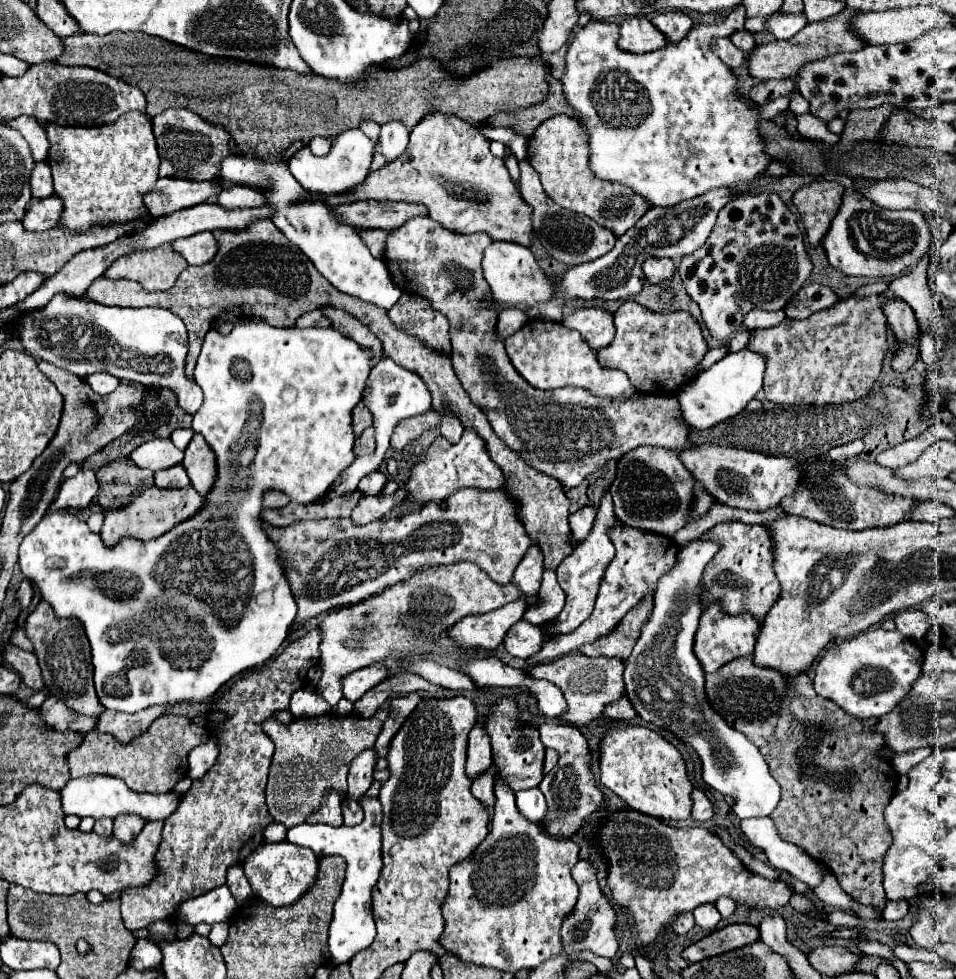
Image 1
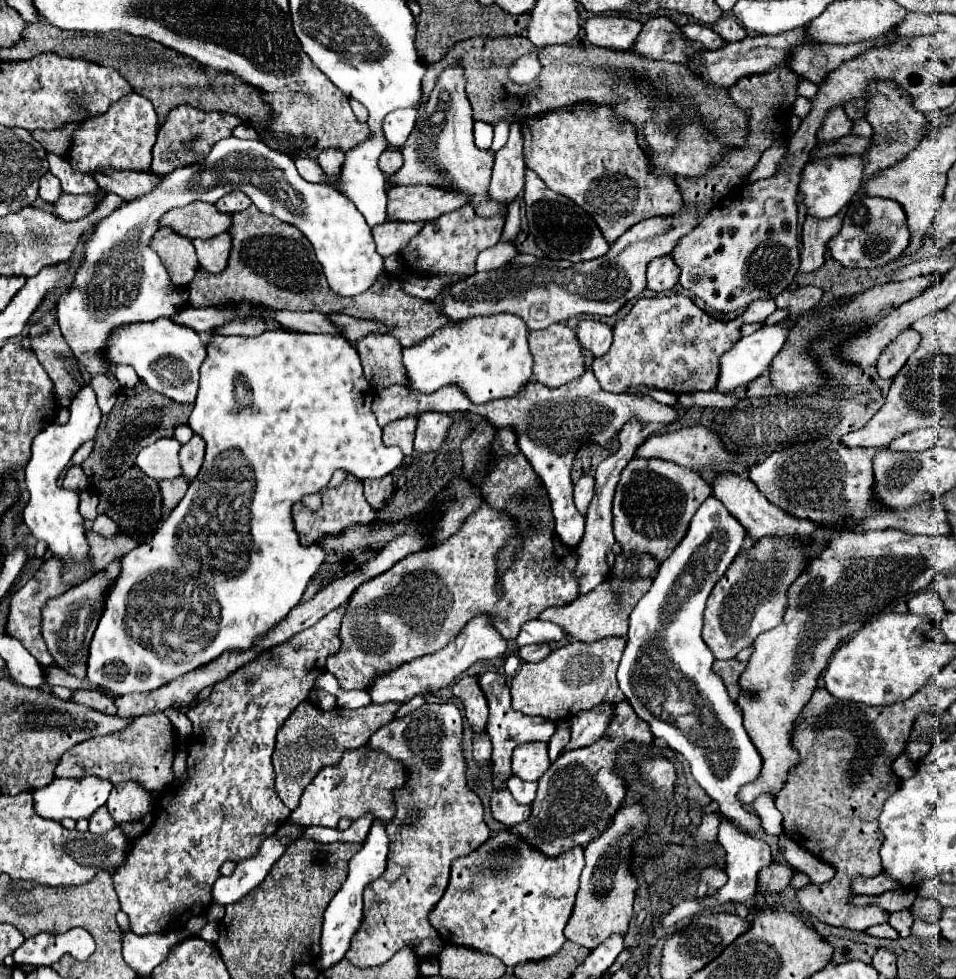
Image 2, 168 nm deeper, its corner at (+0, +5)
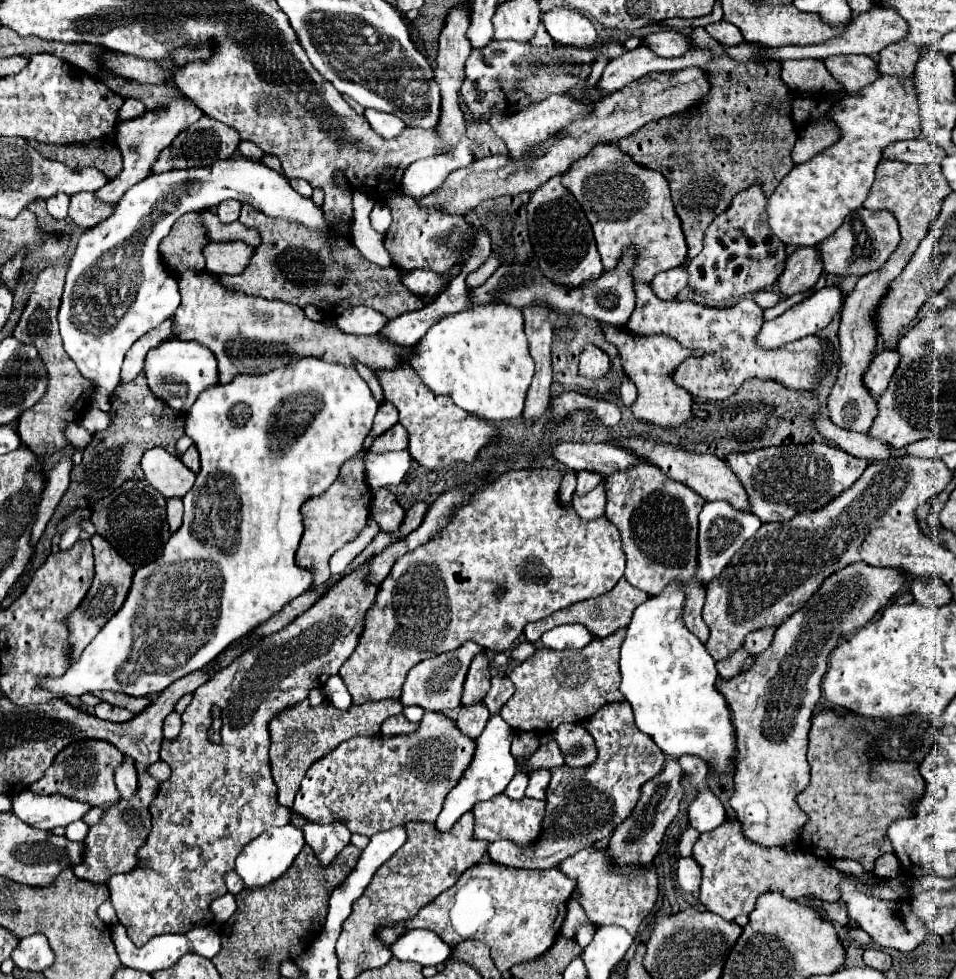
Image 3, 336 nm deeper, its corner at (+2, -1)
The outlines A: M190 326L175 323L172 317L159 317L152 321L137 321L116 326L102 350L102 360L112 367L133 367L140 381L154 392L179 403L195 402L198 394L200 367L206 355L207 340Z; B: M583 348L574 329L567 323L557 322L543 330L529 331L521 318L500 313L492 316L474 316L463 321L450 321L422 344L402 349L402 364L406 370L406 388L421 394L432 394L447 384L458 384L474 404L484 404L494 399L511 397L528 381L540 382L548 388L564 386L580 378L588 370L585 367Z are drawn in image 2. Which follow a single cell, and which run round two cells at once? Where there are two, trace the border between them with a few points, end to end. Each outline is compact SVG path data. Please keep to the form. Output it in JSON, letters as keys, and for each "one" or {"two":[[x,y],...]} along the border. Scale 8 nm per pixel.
{"A":"one","B":{"two":[[529,331],[527,342],[528,350],[532,357],[530,380]]}}

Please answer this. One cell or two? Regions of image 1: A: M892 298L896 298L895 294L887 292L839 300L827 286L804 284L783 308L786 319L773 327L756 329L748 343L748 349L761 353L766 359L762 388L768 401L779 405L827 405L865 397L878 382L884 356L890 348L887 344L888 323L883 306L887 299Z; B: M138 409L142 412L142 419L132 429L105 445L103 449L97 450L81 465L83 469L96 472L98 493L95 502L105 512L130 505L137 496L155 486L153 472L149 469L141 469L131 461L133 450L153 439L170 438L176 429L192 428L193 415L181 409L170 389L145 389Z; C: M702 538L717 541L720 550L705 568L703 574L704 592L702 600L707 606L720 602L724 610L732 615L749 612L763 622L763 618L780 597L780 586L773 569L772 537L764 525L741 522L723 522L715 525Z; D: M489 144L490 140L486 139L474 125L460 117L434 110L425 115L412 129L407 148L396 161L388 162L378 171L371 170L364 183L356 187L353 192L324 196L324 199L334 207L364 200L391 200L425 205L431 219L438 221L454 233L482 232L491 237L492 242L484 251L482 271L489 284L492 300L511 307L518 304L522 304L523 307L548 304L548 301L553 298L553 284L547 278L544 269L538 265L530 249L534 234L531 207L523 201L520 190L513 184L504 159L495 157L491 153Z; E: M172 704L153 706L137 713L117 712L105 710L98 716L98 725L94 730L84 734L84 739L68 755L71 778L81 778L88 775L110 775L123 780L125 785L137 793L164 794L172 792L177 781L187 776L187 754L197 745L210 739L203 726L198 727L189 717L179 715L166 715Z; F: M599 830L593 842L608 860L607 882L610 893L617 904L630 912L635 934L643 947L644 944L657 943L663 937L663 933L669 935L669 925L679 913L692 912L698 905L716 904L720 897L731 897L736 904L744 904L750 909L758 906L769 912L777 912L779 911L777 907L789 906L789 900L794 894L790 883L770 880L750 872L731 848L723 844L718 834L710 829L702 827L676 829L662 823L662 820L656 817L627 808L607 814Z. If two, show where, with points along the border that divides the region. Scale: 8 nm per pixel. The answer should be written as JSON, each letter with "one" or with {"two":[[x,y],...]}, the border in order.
{"A":{"two":[[839,300],[827,308],[813,312],[805,318],[786,318]]},"B":{"two":[[129,458],[112,460],[109,463],[103,464],[96,472]]},"C":"one","D":{"two":[[492,241],[512,241],[529,248]]},"E":{"two":[[165,715],[162,714],[143,732],[123,743],[110,732],[105,733],[94,729]]},"F":"one"}

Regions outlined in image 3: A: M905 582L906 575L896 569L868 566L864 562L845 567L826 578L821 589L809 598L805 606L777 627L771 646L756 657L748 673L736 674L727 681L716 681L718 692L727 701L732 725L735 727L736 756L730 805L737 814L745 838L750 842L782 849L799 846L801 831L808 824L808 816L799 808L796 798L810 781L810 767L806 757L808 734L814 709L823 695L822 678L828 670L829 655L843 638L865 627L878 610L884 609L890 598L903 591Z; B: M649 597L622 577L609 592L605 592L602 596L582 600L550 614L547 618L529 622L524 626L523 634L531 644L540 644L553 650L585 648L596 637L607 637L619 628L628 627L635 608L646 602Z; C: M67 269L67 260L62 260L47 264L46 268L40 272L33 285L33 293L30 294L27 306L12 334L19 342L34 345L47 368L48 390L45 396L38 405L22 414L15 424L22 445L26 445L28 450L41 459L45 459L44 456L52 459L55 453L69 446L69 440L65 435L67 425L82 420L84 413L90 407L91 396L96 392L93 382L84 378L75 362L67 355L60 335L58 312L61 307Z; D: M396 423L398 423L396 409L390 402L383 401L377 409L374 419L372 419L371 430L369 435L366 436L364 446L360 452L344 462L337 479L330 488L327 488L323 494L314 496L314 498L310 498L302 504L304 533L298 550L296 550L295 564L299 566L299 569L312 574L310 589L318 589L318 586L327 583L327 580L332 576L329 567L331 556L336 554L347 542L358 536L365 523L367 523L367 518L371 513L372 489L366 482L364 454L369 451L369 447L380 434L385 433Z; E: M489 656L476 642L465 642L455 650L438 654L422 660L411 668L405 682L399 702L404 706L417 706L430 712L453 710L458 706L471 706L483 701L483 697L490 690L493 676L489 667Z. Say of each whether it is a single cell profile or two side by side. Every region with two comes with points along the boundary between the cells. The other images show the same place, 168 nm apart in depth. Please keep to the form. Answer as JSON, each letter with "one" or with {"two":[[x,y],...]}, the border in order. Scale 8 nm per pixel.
{"A":"one","B":{"two":[[595,637],[581,623],[562,623],[547,630],[540,637],[539,643]]},"C":"one","D":"one","E":{"two":[[484,651],[478,652],[468,666],[460,697],[462,704]]}}

